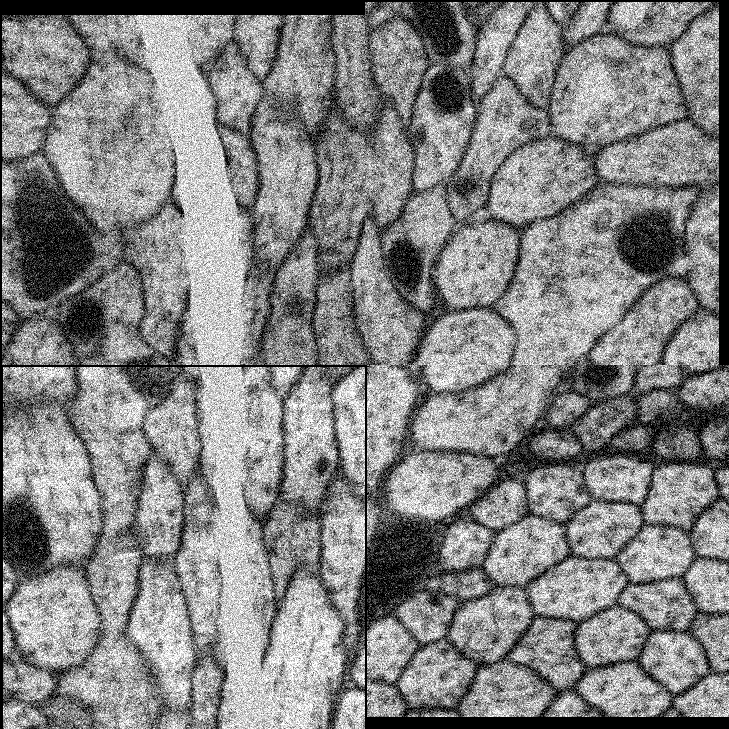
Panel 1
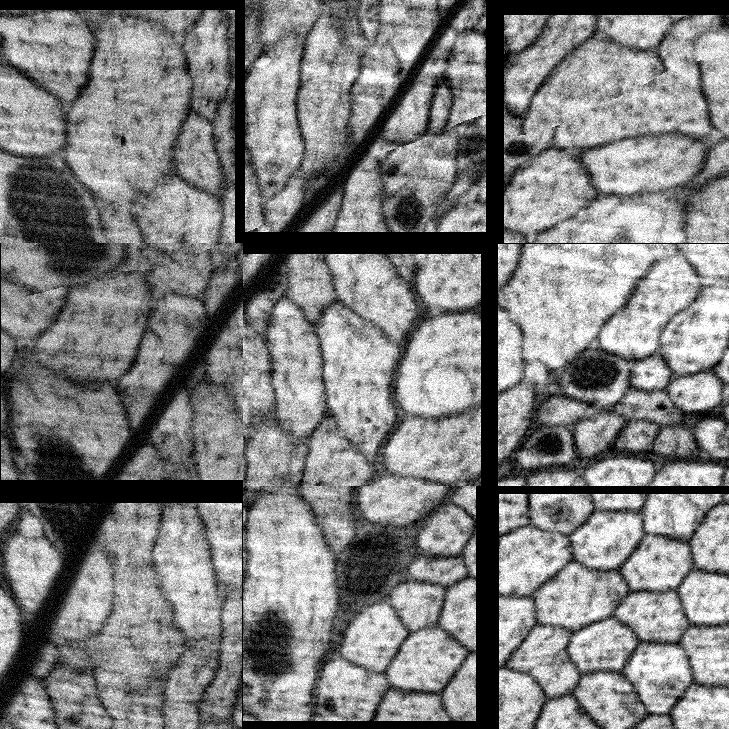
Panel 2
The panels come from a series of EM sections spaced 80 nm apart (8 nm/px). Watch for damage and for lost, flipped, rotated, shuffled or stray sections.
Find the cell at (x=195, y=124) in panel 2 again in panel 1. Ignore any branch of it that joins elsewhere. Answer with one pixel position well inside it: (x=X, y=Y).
(x=241, y=182)

